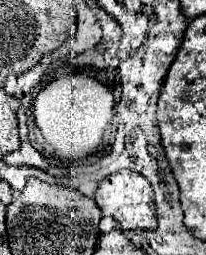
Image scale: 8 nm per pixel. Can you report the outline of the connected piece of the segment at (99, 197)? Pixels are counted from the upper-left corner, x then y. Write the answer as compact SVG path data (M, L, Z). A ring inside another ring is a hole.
M119 170L113 176L107 176L97 192L95 192L95 202L101 208L103 216L111 216L121 224L123 230L155 230L157 228L157 212L155 212L155 202L153 202L153 188L145 176L133 170Z

